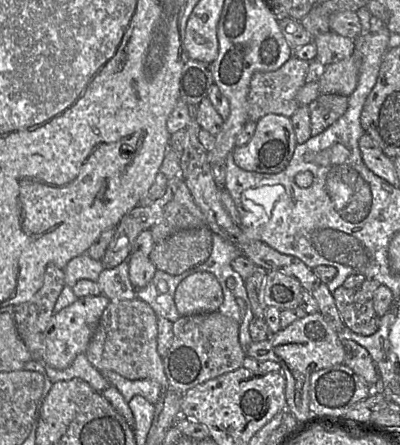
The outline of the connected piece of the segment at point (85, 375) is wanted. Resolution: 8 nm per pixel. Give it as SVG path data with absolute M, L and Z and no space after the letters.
M79 354L70 367L59 370L45 364L47 376L52 383L57 381L82 379L89 383L95 392L102 392L109 387L113 387L87 359L85 354Z

